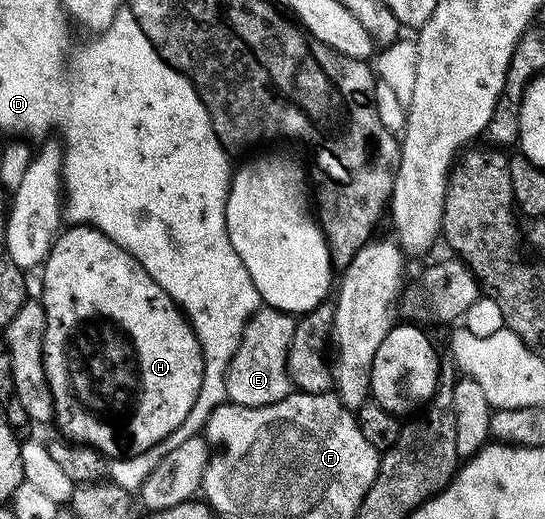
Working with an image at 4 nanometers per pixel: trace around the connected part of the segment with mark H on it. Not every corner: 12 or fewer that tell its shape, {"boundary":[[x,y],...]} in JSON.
{"boundary":[[53,239],[55,426],[106,456],[187,420],[203,352],[115,240]]}

